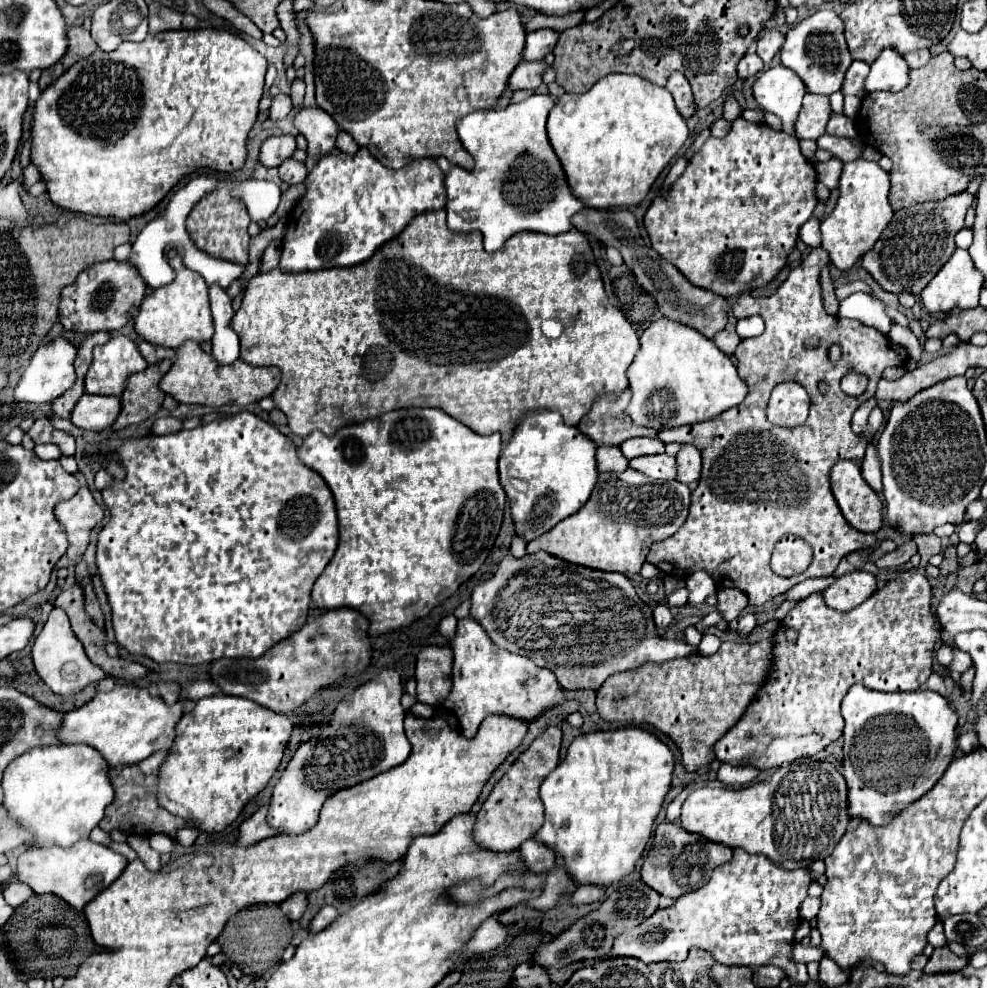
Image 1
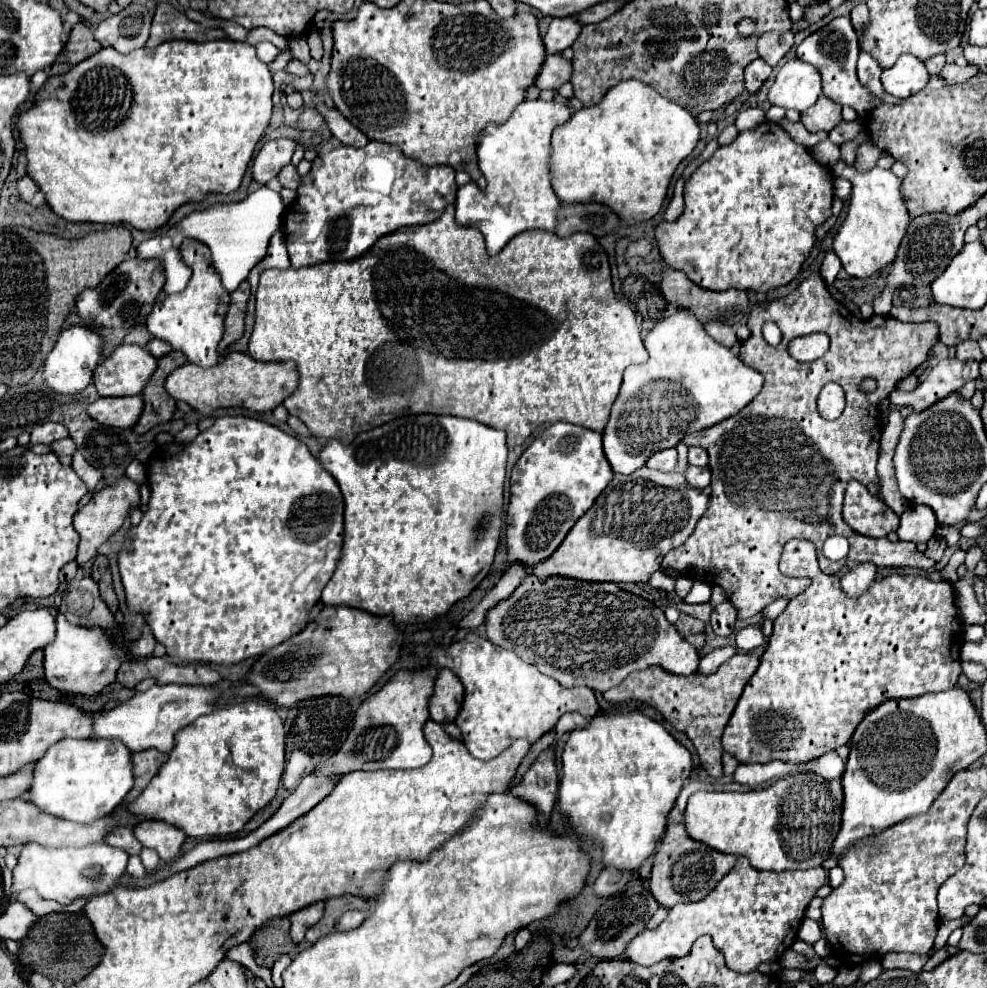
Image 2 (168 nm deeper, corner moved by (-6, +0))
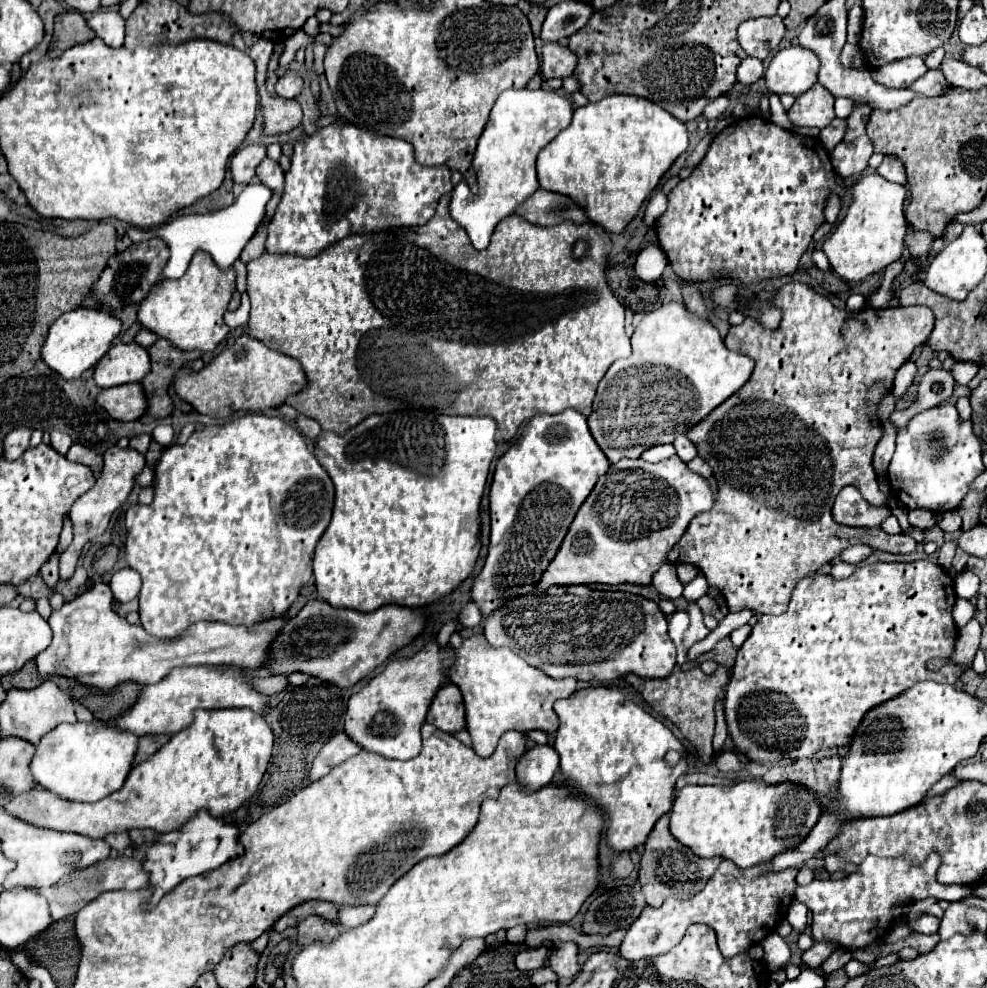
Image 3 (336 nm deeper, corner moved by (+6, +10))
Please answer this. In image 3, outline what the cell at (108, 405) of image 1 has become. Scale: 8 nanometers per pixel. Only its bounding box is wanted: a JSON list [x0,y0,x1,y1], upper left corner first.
[97,383,145,421]

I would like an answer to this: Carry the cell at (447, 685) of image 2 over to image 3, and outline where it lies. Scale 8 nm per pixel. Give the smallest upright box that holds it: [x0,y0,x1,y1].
[427,683,465,733]

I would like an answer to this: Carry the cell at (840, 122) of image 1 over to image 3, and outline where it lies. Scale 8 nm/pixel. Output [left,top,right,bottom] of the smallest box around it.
[819,119,847,153]

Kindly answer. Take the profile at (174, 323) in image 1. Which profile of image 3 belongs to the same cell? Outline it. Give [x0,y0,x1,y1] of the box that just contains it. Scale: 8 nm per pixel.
[139,251,235,351]

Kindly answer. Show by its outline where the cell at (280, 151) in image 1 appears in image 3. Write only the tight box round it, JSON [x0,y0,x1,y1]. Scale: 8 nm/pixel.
[231,143,267,183]

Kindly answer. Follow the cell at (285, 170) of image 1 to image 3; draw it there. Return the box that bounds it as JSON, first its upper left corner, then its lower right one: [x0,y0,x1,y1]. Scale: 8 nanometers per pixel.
[257,157,285,193]

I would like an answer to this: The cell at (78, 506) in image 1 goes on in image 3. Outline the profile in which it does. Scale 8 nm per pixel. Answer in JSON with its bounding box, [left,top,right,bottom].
[59,447,147,579]

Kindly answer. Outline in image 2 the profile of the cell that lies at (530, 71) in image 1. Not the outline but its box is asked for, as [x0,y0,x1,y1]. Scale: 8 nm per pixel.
[537,55,573,89]

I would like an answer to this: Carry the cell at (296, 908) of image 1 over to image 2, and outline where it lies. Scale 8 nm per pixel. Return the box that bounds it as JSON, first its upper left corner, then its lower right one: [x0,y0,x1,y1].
[289,903,325,943]

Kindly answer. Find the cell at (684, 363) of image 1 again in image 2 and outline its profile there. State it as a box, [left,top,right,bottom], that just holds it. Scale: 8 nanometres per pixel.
[603,311,763,475]

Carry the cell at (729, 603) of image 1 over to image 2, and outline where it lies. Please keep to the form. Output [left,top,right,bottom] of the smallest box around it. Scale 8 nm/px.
[711,601,737,637]

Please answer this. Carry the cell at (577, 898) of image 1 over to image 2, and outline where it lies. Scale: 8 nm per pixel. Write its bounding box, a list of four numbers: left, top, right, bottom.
[593,867,633,897]

